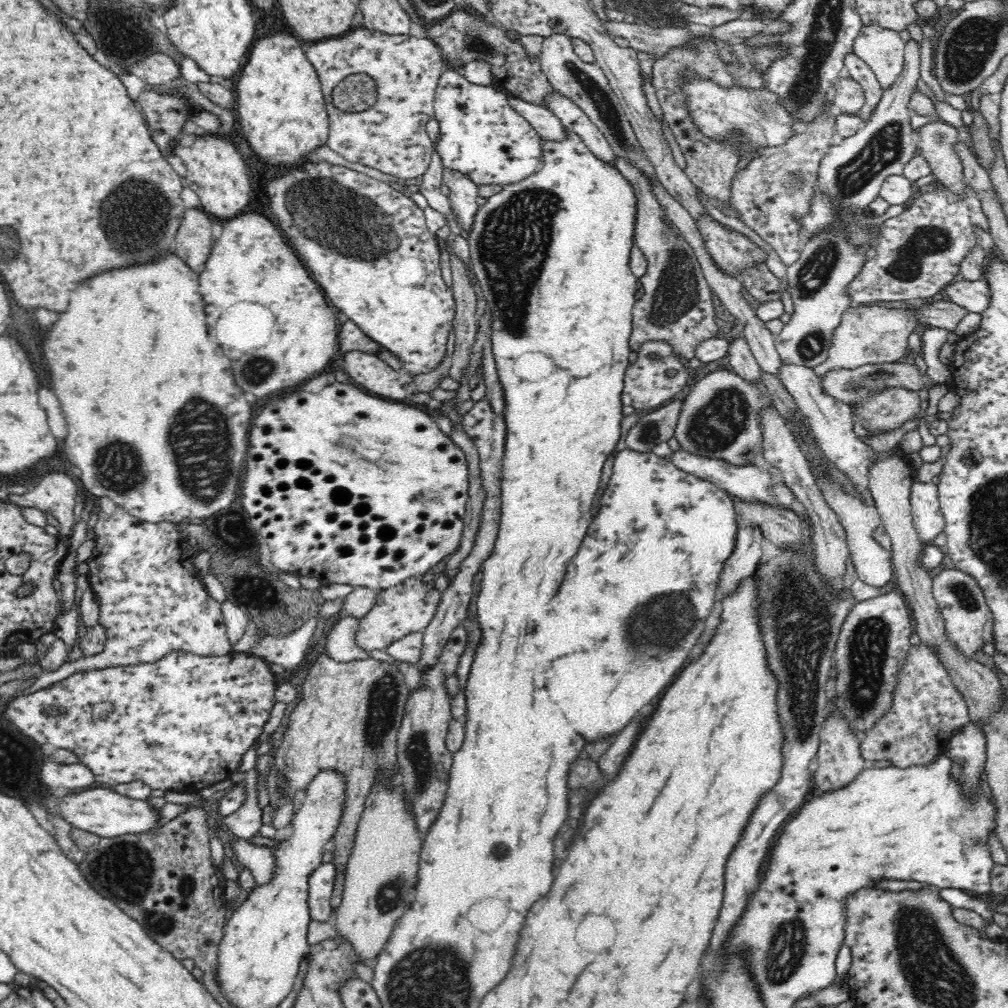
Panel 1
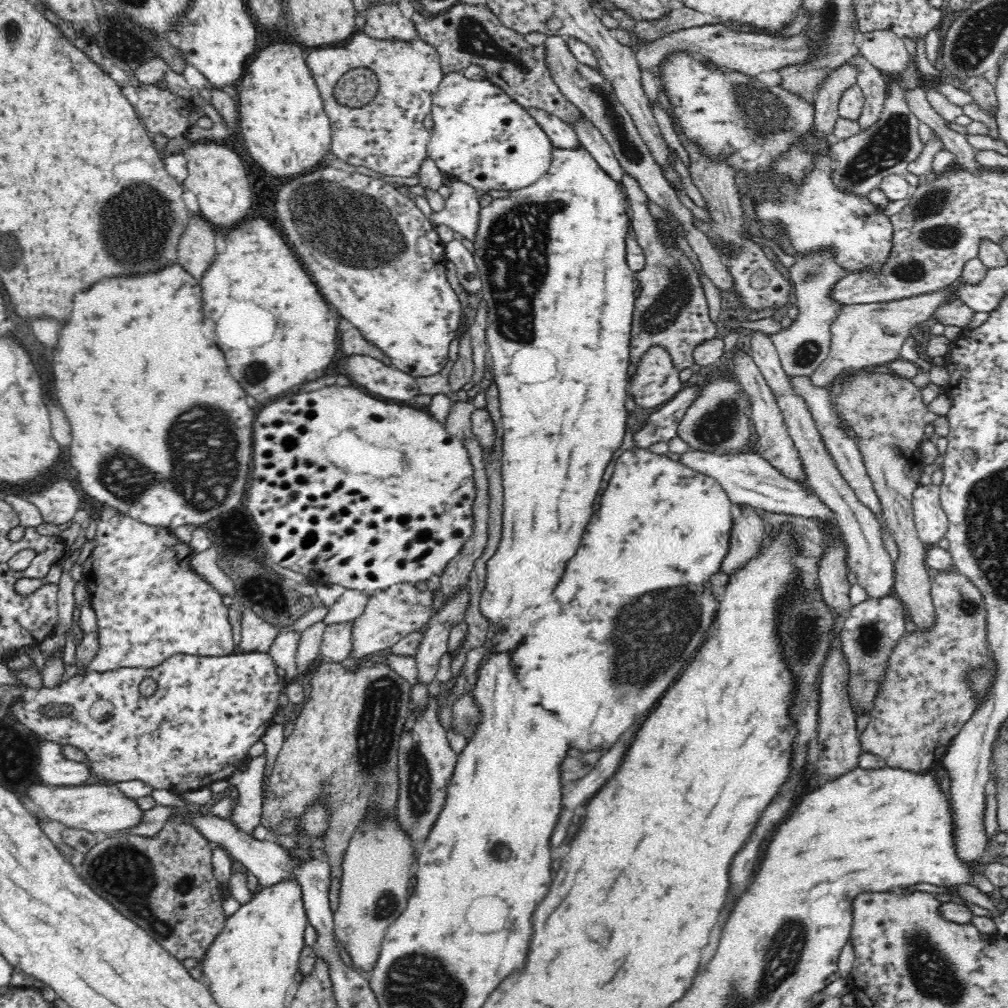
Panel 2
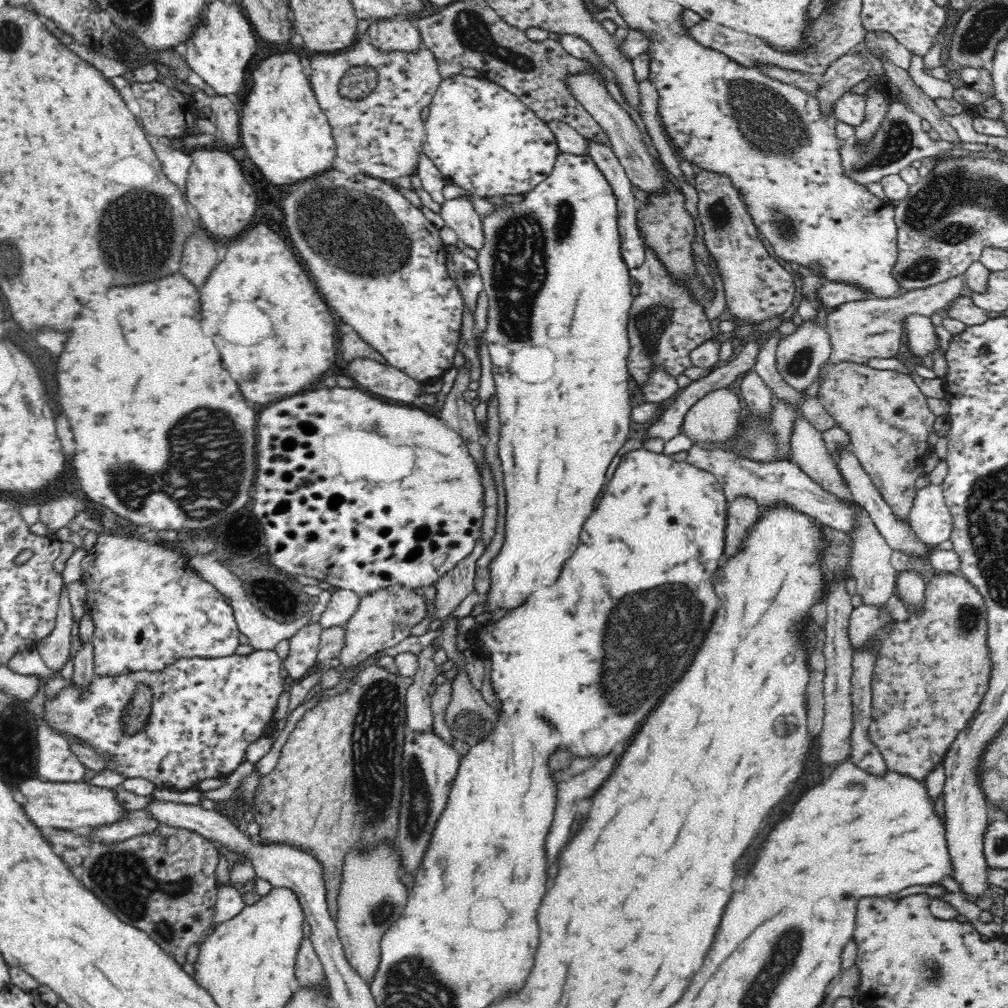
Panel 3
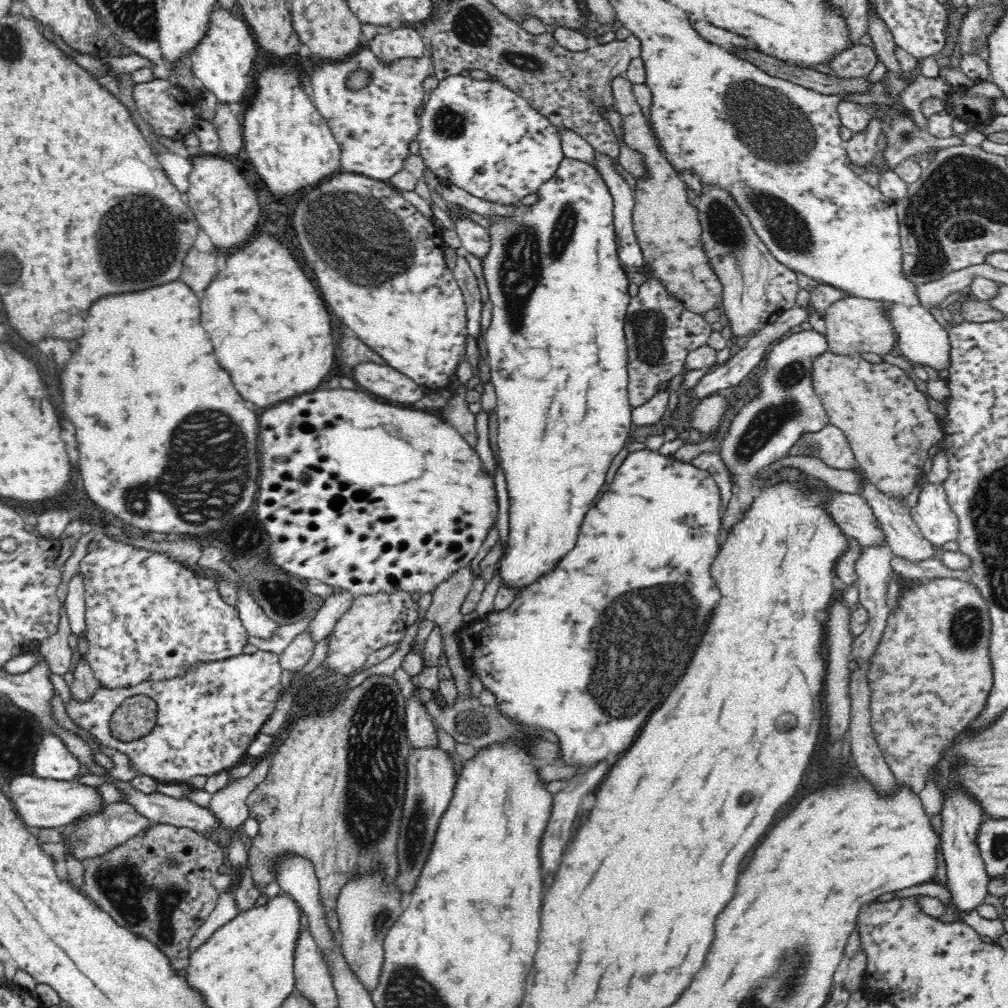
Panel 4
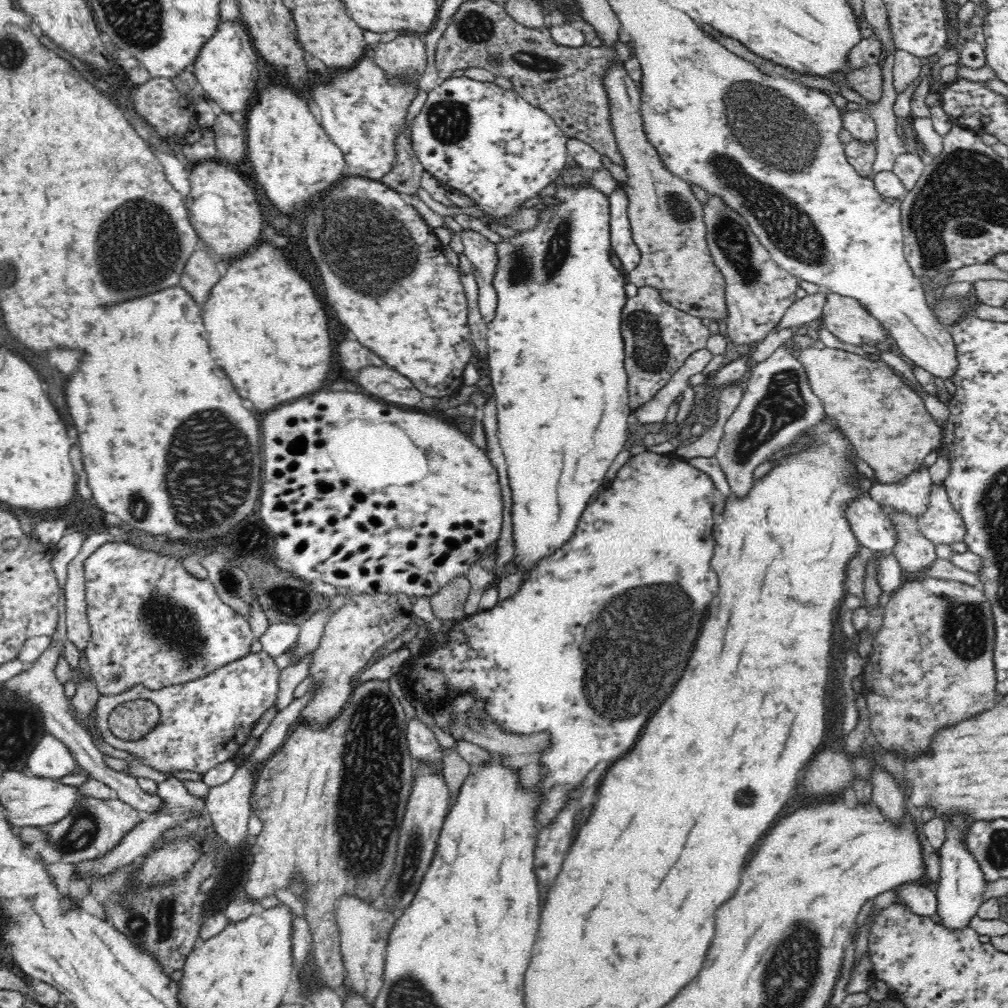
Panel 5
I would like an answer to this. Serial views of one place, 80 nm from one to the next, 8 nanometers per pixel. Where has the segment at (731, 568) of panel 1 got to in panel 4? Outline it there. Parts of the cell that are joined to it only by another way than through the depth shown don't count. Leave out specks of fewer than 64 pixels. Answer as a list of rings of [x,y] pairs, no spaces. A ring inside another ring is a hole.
[[[811,330],[789,333],[773,346],[764,368],[759,368],[752,377],[758,388],[756,396],[738,410],[724,431],[719,453],[732,479],[732,499],[721,515],[723,531],[730,530],[734,522],[744,516],[744,510],[759,494],[755,481],[756,473],[769,464],[788,456],[790,448],[804,433],[819,432],[830,424],[828,413],[812,386],[812,358],[829,349],[822,334]]]

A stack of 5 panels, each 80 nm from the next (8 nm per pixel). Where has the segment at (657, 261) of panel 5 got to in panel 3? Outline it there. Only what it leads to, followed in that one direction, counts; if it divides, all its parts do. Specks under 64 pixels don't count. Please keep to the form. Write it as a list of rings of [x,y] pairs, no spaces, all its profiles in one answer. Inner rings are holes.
[[[652,156],[654,167],[658,169],[658,173],[664,179],[664,192],[647,192],[646,201],[637,208],[636,223],[640,236],[644,239],[646,250],[652,249],[654,255],[660,259],[660,264],[666,267],[666,271],[670,273],[672,281],[686,287],[690,293],[690,299],[696,301],[698,305],[704,305],[712,302],[715,297],[716,289],[713,286],[706,286],[702,277],[696,271],[695,253],[692,250],[692,244],[696,235],[696,218],[684,207],[684,195],[678,186],[668,179],[664,164],[658,157]]]

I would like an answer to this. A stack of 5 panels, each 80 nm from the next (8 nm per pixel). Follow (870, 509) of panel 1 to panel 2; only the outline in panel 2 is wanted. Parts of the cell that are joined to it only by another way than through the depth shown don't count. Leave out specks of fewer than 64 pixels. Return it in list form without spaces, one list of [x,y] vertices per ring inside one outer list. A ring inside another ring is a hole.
[[[750,331],[750,333],[752,358],[764,375],[780,407],[789,436],[794,442],[798,455],[800,455],[802,471],[806,475],[807,482],[837,516],[837,528],[845,542],[847,552],[847,568],[856,576],[857,584],[867,592],[868,598],[879,599],[892,595],[895,569],[890,554],[884,547],[878,519],[874,517],[874,513],[864,503],[860,503],[846,479],[838,471],[834,459],[824,445],[824,438],[817,429],[816,421],[807,407],[804,397],[794,390],[790,380],[786,377],[778,351],[771,338],[762,331]]]

